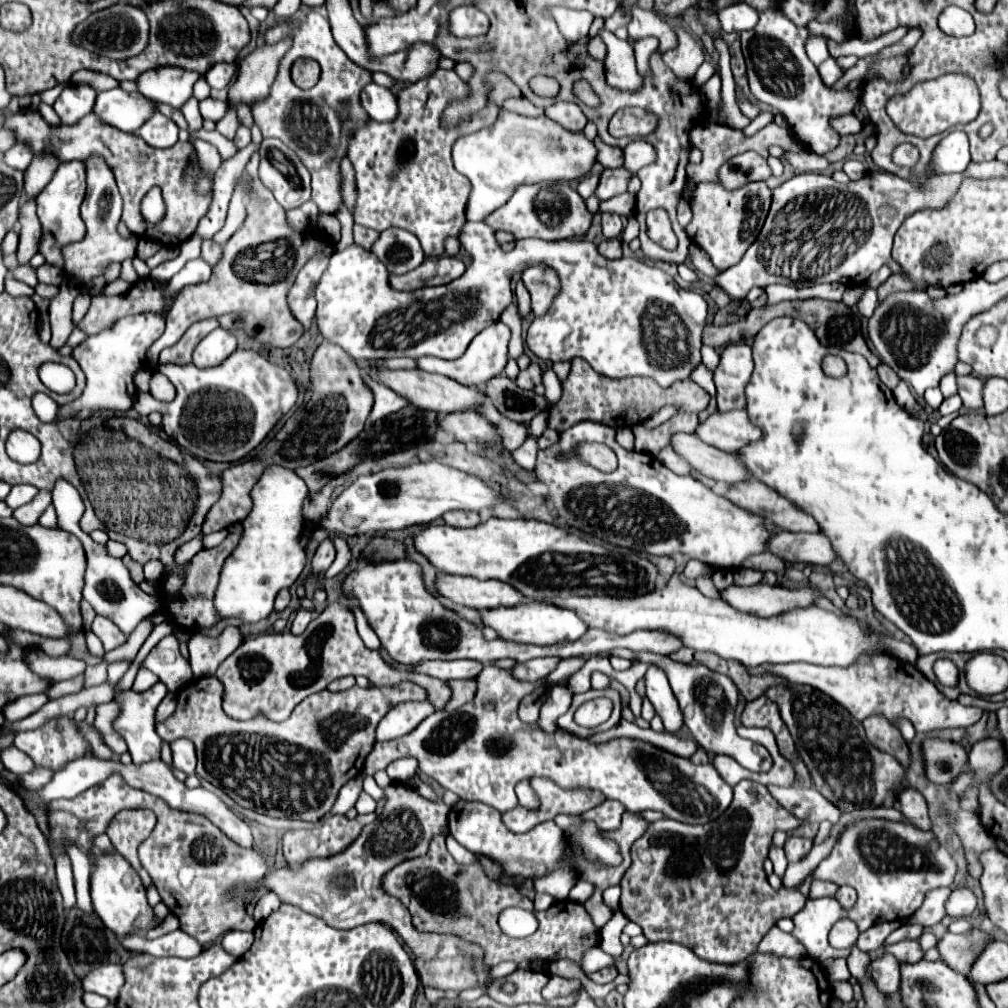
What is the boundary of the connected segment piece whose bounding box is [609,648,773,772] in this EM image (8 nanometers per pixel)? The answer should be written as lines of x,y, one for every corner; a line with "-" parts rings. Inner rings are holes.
617,648
609,652
611,656
621,656
627,660
641,660
641,662
653,662
657,666
661,666
671,682
673,694
679,702
679,708
685,716
685,726
691,730
691,734
695,736
697,744
703,746
705,752
709,754
725,754
735,758
743,768
751,770
751,772
765,772
769,770
769,766
773,764
769,758
769,752
755,742
745,742
743,738
737,736
737,726
735,726
735,708
737,708
737,700
739,700
739,690
733,684
731,678
727,678
725,674
713,672
707,666
687,666
681,662
673,662
669,656
659,656
653,652
633,652
633,650
625,650
625,648

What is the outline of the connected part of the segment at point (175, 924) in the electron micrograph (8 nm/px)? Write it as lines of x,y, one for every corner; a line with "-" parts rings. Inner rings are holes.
173,913
169,914
160,926
146,934
147,939
154,939
180,928
179,919

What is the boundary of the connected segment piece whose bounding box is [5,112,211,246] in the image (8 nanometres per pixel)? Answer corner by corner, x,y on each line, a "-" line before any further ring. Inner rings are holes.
39,112
15,114
15,116
7,118
5,128
11,128
17,134
19,142
29,142
33,146
35,154
39,154
41,150
49,150
55,156
59,156
61,162
85,160
85,156
101,154
107,160
107,164
111,166
111,170
115,174
116,184
119,186
119,192
123,196
121,220
137,236
151,238
151,240
157,240
161,244
177,246
177,244
185,242
189,236
193,236
197,222
209,210
211,196
201,196
195,192
195,176
191,180
185,178
187,164
197,162
197,158
187,156
193,150
189,142
177,142
171,148
157,150
157,148
151,148
149,144
145,144
145,140
141,136
125,134
121,130
113,130
113,126
105,126
105,122
101,122
93,112
85,118
81,118
81,122
73,124
73,126
57,126
57,128
51,128
49,124
45,124
45,120
41,118
-
155,184
161,186
161,190
163,190
163,202
165,202
167,212
165,212
161,222
151,224
141,214
141,198

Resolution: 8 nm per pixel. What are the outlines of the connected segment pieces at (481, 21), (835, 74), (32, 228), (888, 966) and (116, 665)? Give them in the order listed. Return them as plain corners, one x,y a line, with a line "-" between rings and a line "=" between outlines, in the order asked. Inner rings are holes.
459,6
449,12
449,32
457,38
473,38
487,34
489,20
477,6
=
835,58
825,60
825,62
819,66
819,74
821,74
821,78
823,78
823,82
825,82
827,86
833,86
833,84
843,76
843,72
841,72
841,68
837,66
=
31,198
29,202
23,202
21,204
21,212
19,212
19,224
23,226
21,228
21,234
19,234
19,250
17,250
17,258
19,258
19,264
29,264
29,260
37,254
39,250
39,240
41,240
41,222
37,218
37,212
35,212
35,200
=
889,954
869,962
869,976
883,994
895,994
899,988
899,964
=
113,662
113,664
109,664
109,668
107,668
107,672
109,672
107,682
109,684
117,684
123,678
125,670
127,670
127,662

